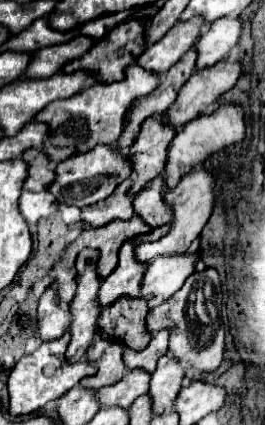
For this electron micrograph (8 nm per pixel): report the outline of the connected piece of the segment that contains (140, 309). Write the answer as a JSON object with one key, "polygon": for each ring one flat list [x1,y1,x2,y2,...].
{"polygon":[[120,298,100,312,98,332,126,348,142,350,150,342,150,334,146,332,146,314,148,302,142,302,142,298]]}

